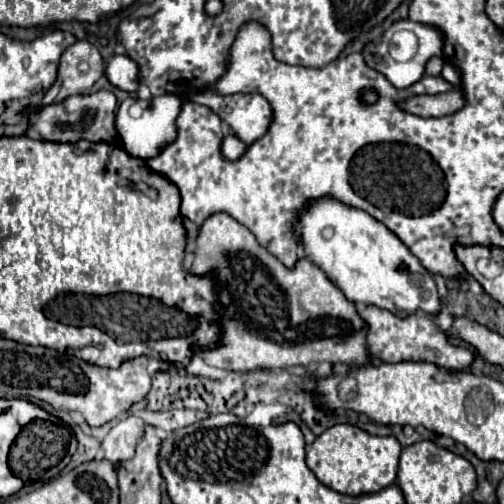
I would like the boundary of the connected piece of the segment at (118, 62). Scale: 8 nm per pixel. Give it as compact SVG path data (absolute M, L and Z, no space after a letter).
M116 55L106 67L106 77L114 87L128 91L128 93L138 91L138 87L140 87L138 65L128 55Z

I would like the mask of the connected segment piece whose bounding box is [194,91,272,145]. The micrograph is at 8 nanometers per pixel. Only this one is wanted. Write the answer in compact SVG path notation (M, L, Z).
M202 91L194 95L194 101L210 107L246 145L260 139L272 121L272 107L262 95L218 95L212 91Z

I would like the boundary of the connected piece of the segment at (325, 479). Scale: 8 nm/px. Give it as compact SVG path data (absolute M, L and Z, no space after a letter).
M334 425L326 429L316 441L308 447L306 465L316 475L316 479L346 495L360 495L360 493L376 493L394 483L398 471L398 457L402 445L396 437L378 437L370 435L354 425Z

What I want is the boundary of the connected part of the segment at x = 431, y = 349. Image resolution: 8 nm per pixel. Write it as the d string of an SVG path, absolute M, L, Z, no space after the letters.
M366 305L364 309L360 309L360 317L370 327L370 331L368 331L370 355L378 357L386 363L426 361L426 363L436 363L438 367L444 367L444 369L462 371L474 361L474 351L462 349L462 347L452 347L450 341L444 337L444 333L434 323L434 319L420 309L416 313L410 313L408 317L398 317L376 305Z

